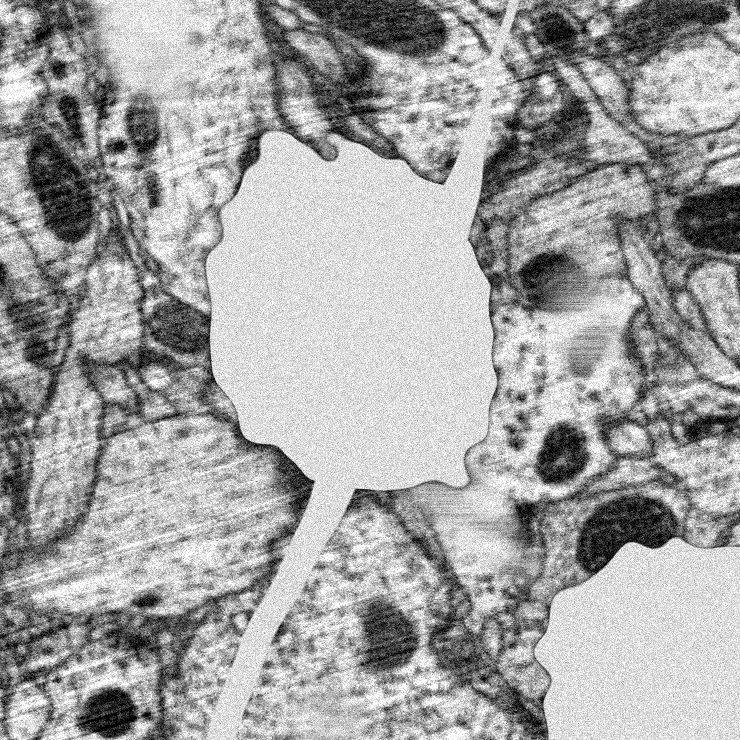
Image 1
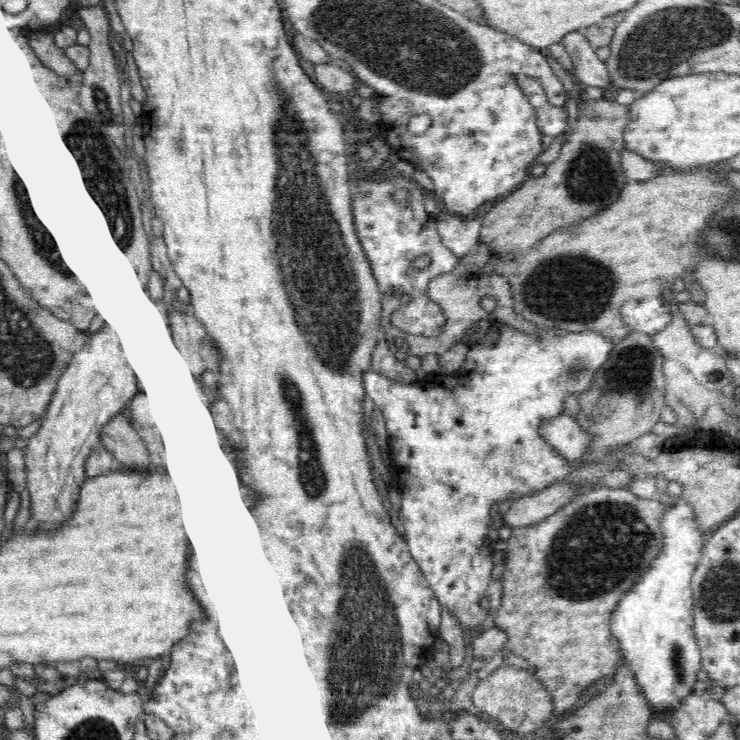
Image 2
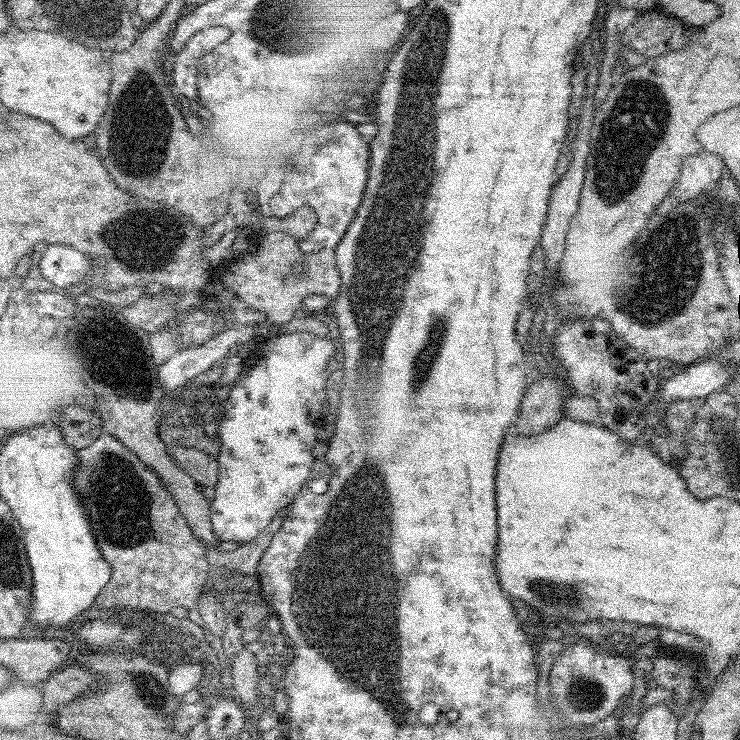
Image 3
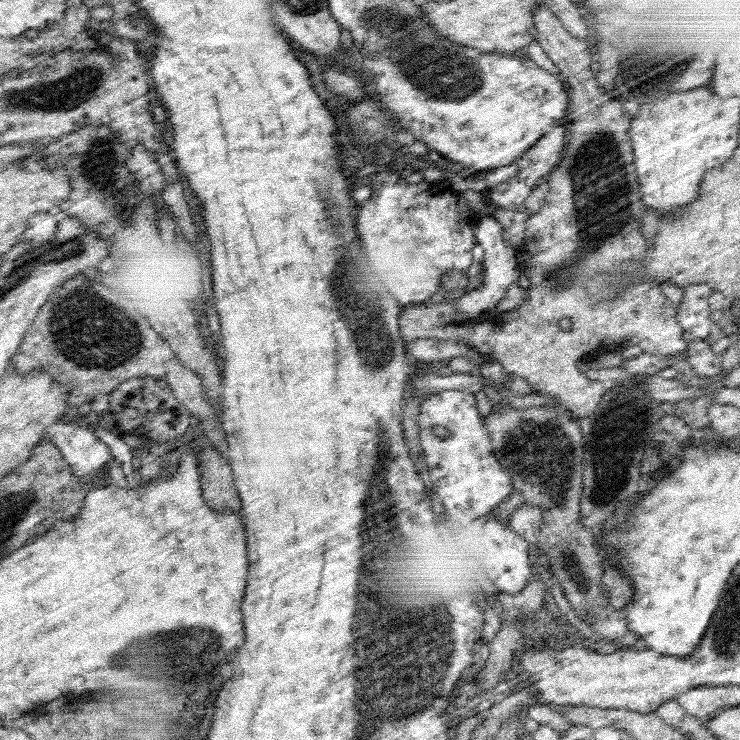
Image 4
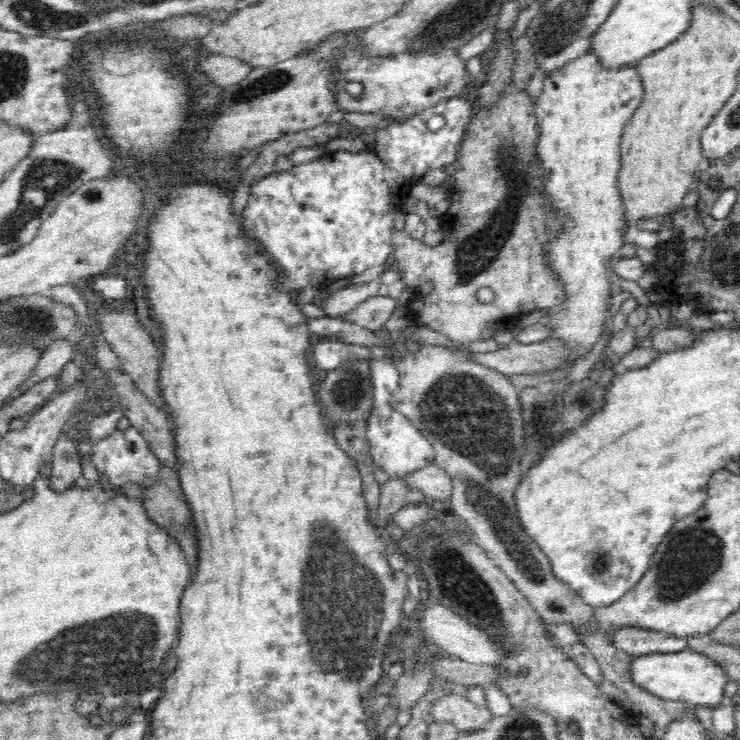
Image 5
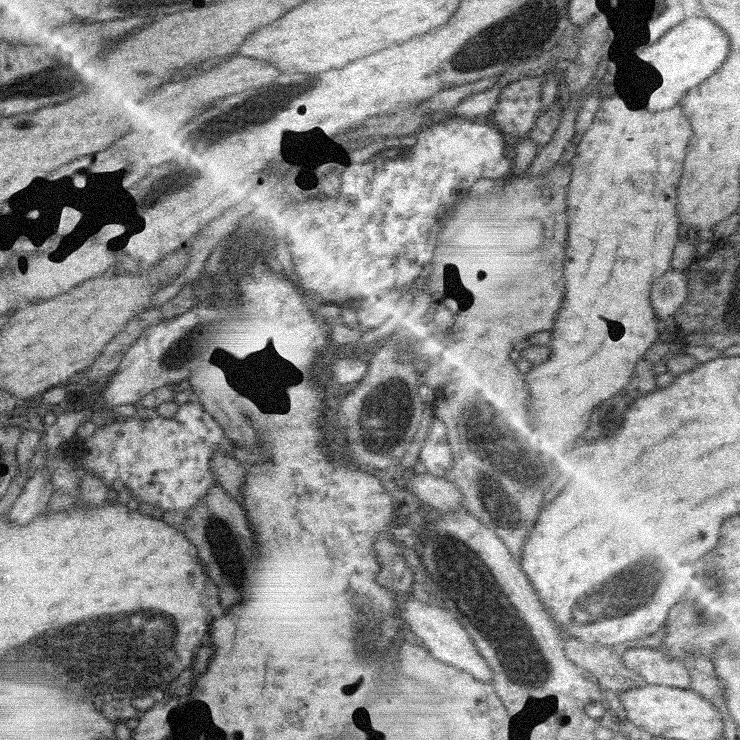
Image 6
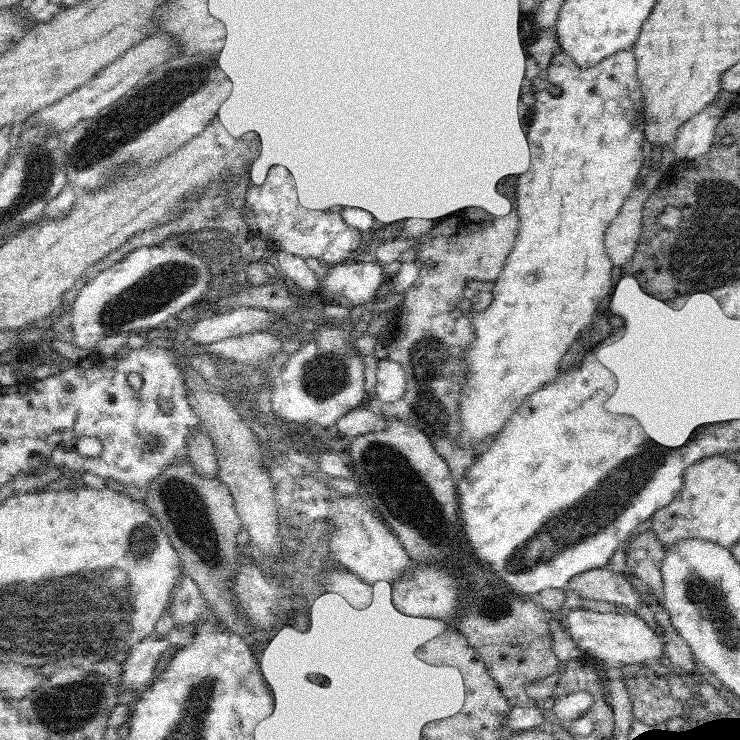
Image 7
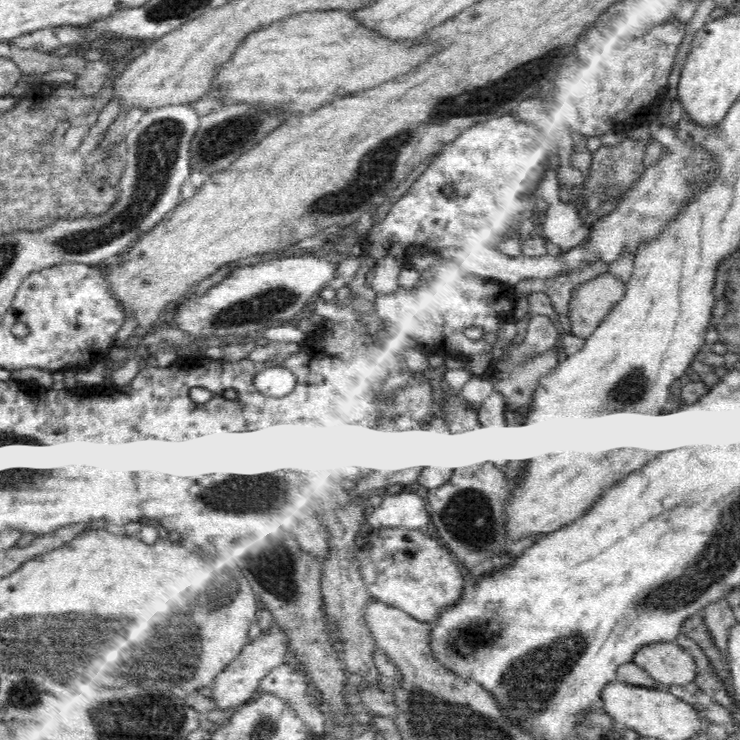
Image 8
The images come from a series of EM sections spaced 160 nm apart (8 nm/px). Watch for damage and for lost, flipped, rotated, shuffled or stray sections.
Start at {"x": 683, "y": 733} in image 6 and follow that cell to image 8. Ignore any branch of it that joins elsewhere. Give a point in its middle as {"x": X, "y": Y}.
{"x": 650, "y": 713}

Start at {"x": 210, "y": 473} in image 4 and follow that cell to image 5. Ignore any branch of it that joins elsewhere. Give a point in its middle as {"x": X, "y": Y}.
{"x": 166, "y": 503}

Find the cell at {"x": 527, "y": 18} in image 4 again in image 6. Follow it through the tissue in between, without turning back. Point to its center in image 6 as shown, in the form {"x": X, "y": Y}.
{"x": 329, "y": 32}

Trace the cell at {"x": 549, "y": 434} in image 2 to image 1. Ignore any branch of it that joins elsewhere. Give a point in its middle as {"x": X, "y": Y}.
{"x": 629, "y": 440}

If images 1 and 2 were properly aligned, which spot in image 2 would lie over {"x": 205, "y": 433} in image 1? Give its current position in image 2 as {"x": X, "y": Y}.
{"x": 238, "y": 450}

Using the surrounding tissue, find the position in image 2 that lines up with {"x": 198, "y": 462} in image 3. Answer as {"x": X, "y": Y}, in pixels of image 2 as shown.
{"x": 505, "y": 517}

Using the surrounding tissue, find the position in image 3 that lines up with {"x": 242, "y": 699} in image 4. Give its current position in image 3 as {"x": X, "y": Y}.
{"x": 506, "y": 647}

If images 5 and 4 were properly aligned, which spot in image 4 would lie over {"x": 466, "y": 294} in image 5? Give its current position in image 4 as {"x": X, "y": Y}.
{"x": 546, "y": 331}

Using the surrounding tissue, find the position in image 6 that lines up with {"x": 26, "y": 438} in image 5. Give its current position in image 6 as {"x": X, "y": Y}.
{"x": 64, "y": 426}

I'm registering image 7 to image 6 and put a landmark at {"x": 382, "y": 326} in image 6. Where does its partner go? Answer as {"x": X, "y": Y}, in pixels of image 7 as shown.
{"x": 324, "y": 270}

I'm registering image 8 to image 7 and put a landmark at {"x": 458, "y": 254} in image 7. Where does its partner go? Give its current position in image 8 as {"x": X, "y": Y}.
{"x": 564, "y": 292}

